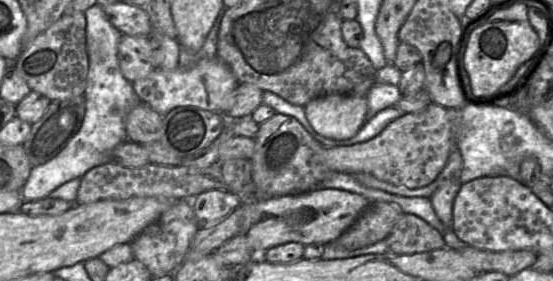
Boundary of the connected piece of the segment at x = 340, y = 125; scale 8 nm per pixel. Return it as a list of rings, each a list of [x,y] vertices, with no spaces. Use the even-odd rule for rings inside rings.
[[[329,94],[309,101],[304,108],[314,130],[332,140],[352,138],[368,120],[366,96]]]

